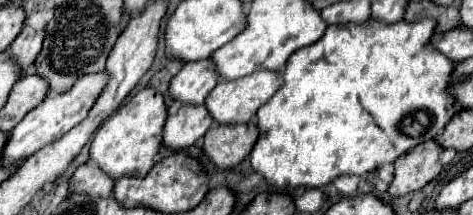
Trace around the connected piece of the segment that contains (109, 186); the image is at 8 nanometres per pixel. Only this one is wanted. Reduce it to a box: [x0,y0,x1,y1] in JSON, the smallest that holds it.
[69,165,113,197]

